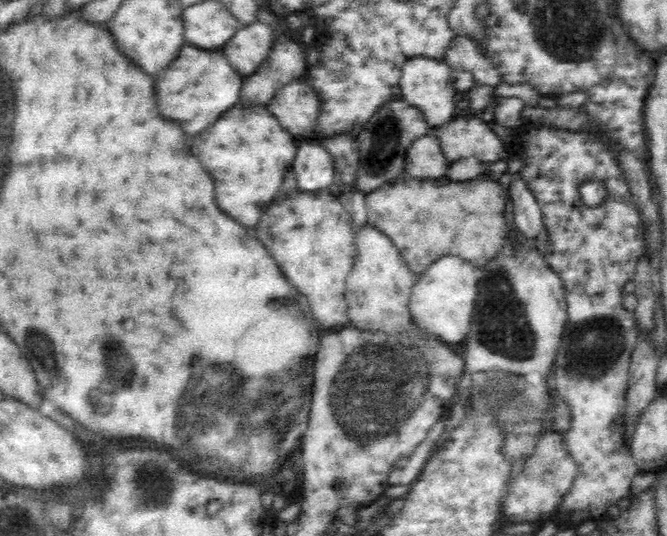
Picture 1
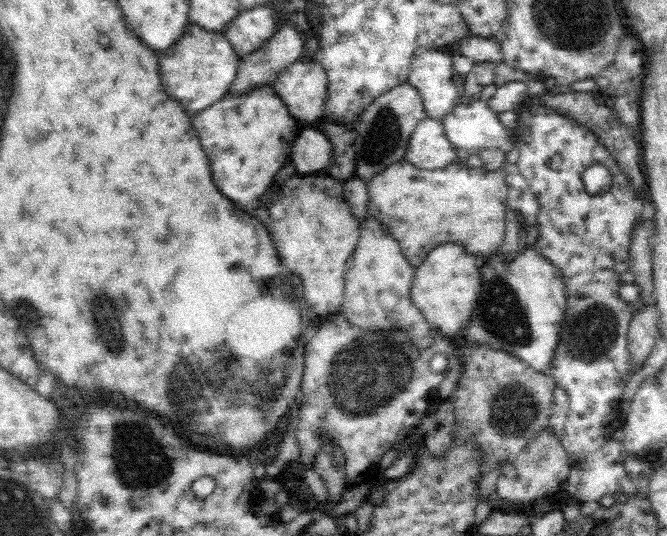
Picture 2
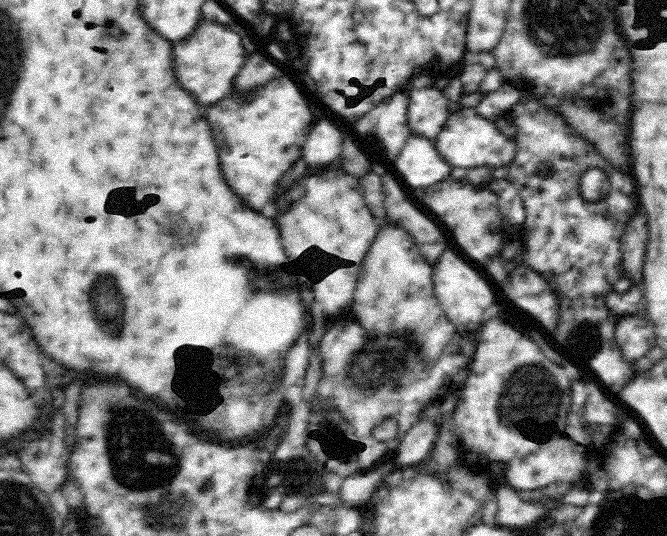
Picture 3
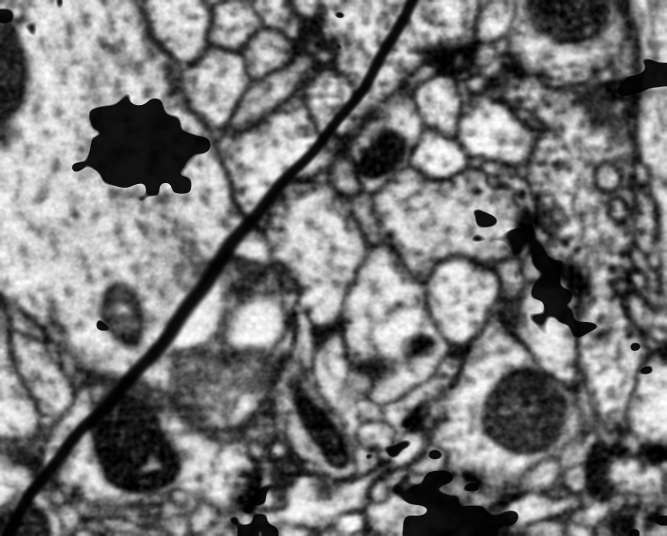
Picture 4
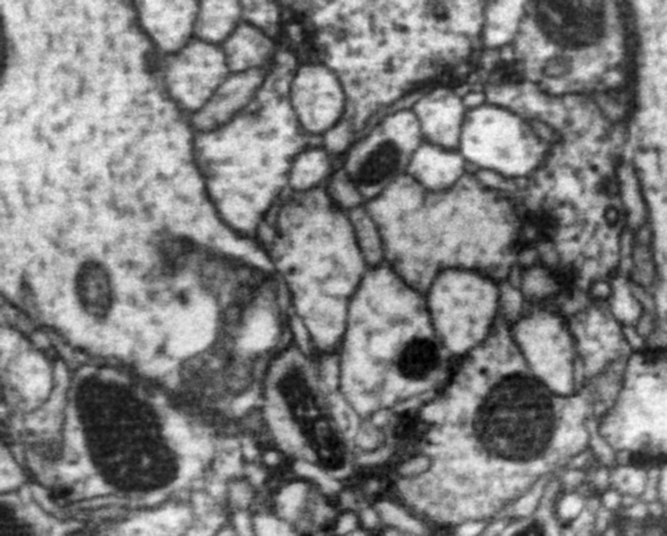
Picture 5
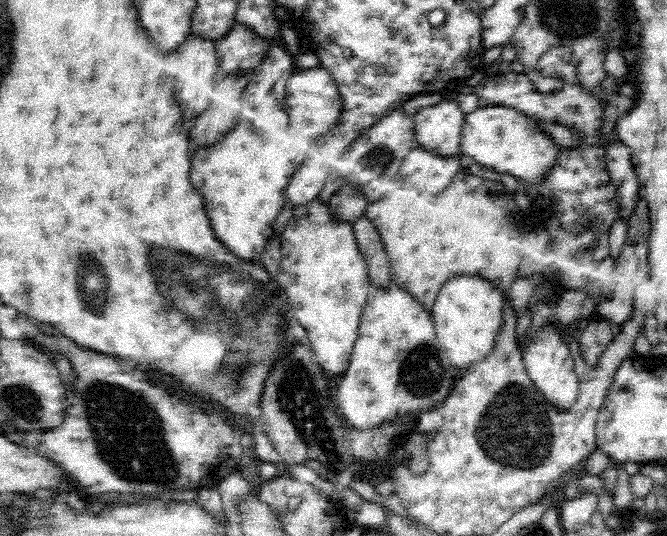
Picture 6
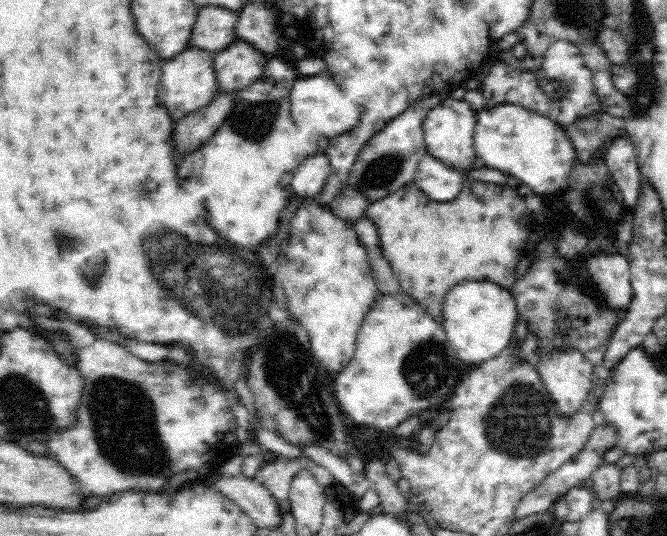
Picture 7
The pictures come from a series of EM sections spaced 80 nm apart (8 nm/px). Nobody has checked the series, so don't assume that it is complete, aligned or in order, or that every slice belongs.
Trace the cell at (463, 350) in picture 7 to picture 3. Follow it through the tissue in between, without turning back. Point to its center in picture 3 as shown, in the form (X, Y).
(467, 279)

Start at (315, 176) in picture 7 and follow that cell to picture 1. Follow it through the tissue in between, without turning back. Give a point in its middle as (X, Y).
(314, 171)

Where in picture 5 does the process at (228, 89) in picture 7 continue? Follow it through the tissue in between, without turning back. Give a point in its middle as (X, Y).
(247, 48)

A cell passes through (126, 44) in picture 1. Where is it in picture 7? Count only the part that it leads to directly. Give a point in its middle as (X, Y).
(164, 16)

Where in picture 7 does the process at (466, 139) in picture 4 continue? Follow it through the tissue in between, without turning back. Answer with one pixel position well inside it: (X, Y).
(532, 148)

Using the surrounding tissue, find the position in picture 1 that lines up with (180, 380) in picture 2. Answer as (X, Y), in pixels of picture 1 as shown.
(186, 404)

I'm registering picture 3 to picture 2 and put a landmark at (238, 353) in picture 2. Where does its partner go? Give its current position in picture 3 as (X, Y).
(244, 348)

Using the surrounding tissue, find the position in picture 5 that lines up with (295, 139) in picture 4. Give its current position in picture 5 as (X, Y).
(274, 127)

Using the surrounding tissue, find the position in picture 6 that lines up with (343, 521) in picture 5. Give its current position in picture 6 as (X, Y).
(345, 532)

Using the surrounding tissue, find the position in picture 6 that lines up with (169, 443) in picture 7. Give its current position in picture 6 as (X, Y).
(170, 451)

